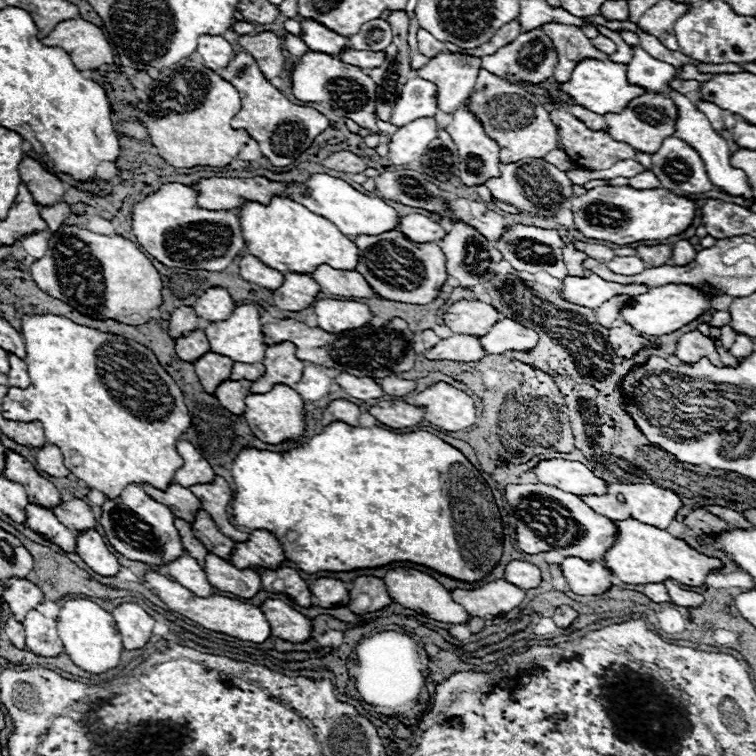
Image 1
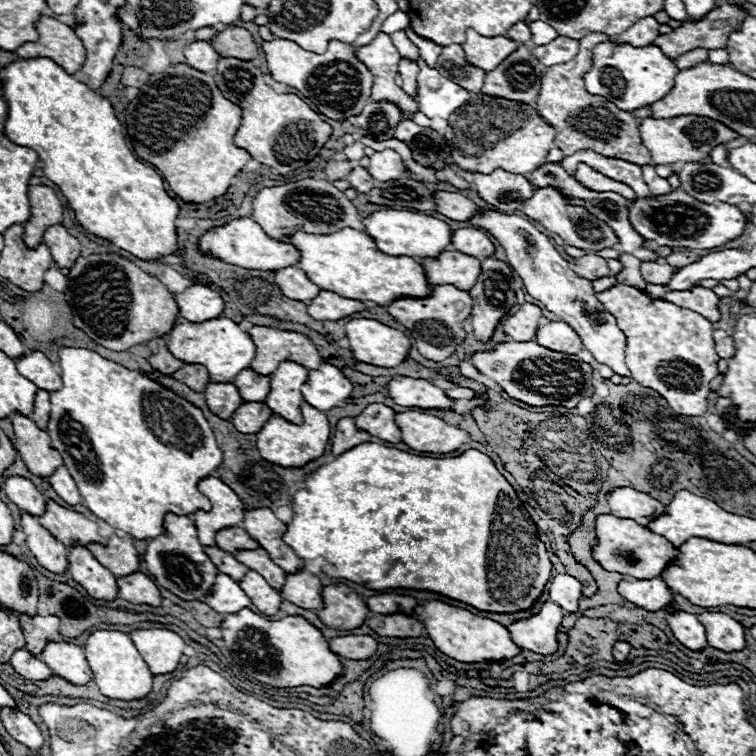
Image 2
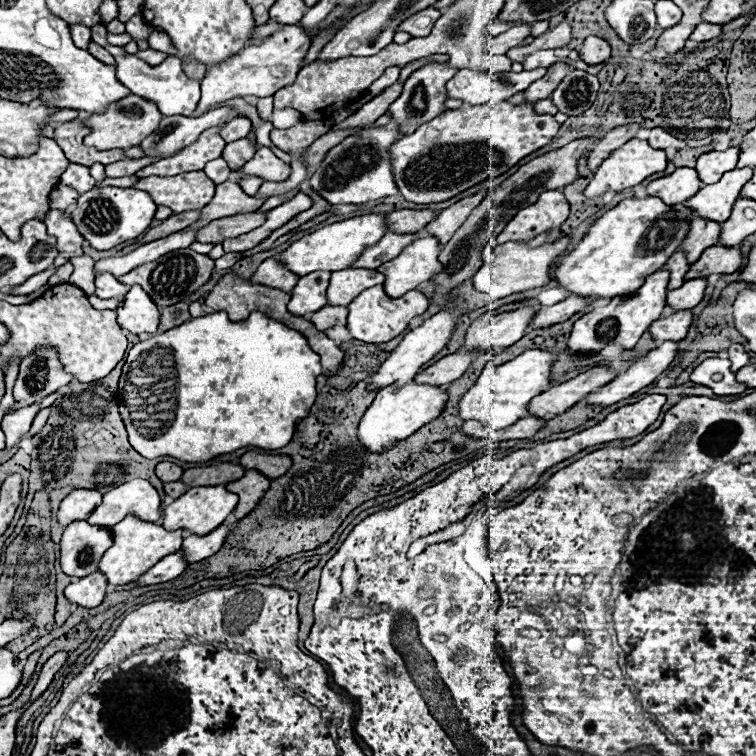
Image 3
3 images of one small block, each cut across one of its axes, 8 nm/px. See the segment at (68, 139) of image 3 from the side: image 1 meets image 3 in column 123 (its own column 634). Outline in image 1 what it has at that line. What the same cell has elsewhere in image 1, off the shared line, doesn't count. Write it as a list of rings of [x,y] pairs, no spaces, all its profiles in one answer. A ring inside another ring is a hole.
[[[556,110],[550,112],[550,118],[556,126],[560,126],[560,140],[564,144],[566,154],[578,164],[584,166],[588,170],[606,170],[612,164],[616,164],[618,160],[628,160],[628,158],[636,158],[636,150],[632,146],[626,146],[622,142],[616,142],[608,130],[590,130],[584,122],[580,122],[576,116],[572,116],[568,110]]]

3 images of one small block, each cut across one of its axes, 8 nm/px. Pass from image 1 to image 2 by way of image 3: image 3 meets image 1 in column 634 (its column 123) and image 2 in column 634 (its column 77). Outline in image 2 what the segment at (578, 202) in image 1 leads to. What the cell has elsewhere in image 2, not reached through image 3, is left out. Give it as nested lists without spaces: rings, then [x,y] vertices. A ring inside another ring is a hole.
[[[674,190],[664,196],[654,198],[638,198],[630,202],[630,222],[646,240],[654,240],[658,246],[684,246],[692,250],[710,250],[718,248],[734,238],[738,238],[746,228],[746,216],[738,210],[738,206],[730,206],[726,202],[704,204],[684,190]]]

